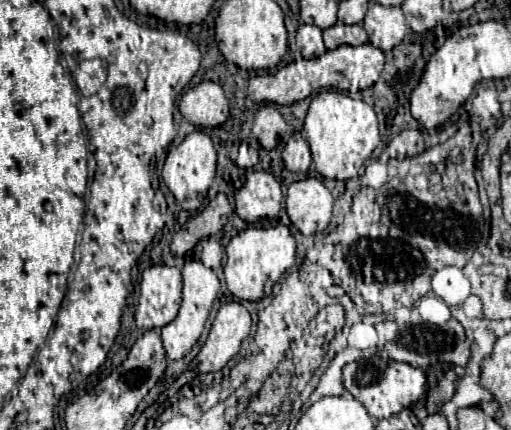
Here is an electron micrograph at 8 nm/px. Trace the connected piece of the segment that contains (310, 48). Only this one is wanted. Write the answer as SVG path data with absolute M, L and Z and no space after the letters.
M302 25L296 33L296 45L306 59L326 53L326 47L322 43L322 29L316 29L316 25Z

